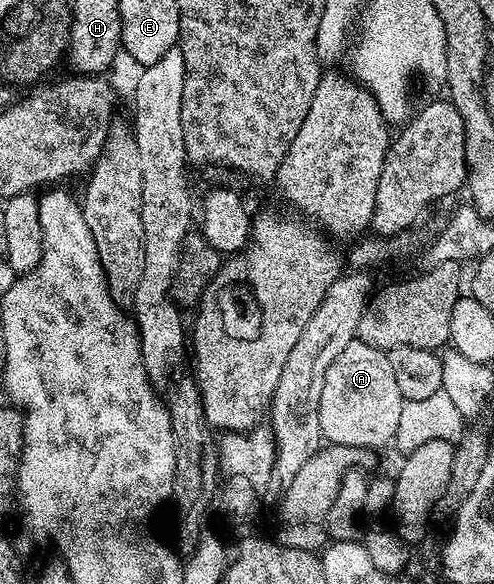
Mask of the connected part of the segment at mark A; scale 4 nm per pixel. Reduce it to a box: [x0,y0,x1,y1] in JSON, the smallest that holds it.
[320,339,405,450]

